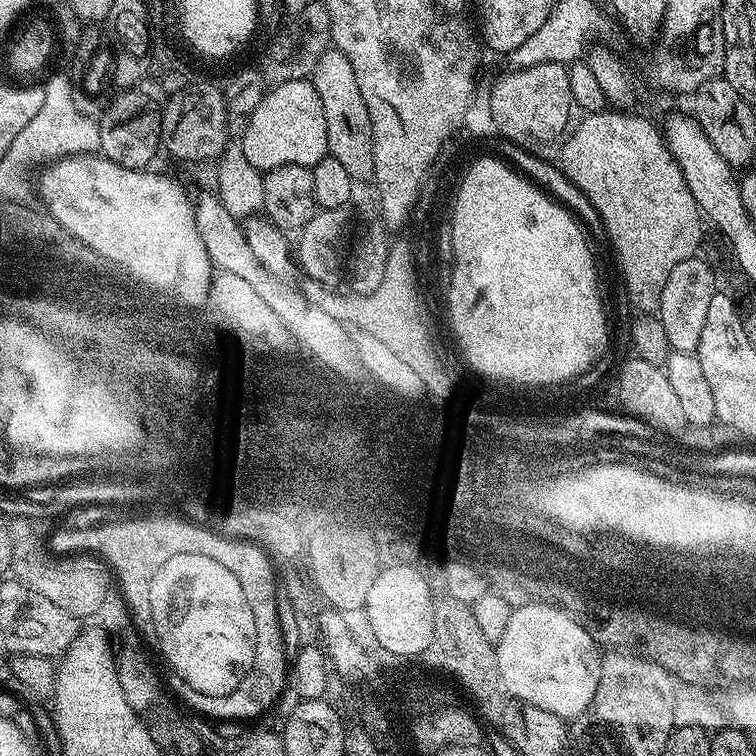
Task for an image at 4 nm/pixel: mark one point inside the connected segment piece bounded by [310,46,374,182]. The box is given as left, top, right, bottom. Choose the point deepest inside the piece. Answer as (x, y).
(348, 128)

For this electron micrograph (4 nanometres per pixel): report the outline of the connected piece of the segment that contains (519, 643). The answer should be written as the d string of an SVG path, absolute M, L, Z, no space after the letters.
M522 603L513 607L510 622L502 638L495 644L498 658L498 674L503 691L509 697L526 702L530 706L538 706L538 710L546 710L555 716L561 716L571 722L581 716L594 702L594 694L598 690L600 677L596 674L596 652L592 652L592 644L588 644L588 636L568 620L568 616L560 616L560 612L552 612L552 608Z

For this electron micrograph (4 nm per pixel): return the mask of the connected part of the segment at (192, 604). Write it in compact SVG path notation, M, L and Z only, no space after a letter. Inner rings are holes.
M175 554L174 558L166 558L162 566L158 566L158 574L150 582L150 606L152 607L152 626L154 637L160 643L160 652L168 659L168 664L173 673L181 676L194 690L200 690L203 694L224 695L230 694L248 672L253 671L254 662L254 619L249 604L246 602L244 582L241 577L235 576L226 564L214 562L214 558L206 558L199 554Z

